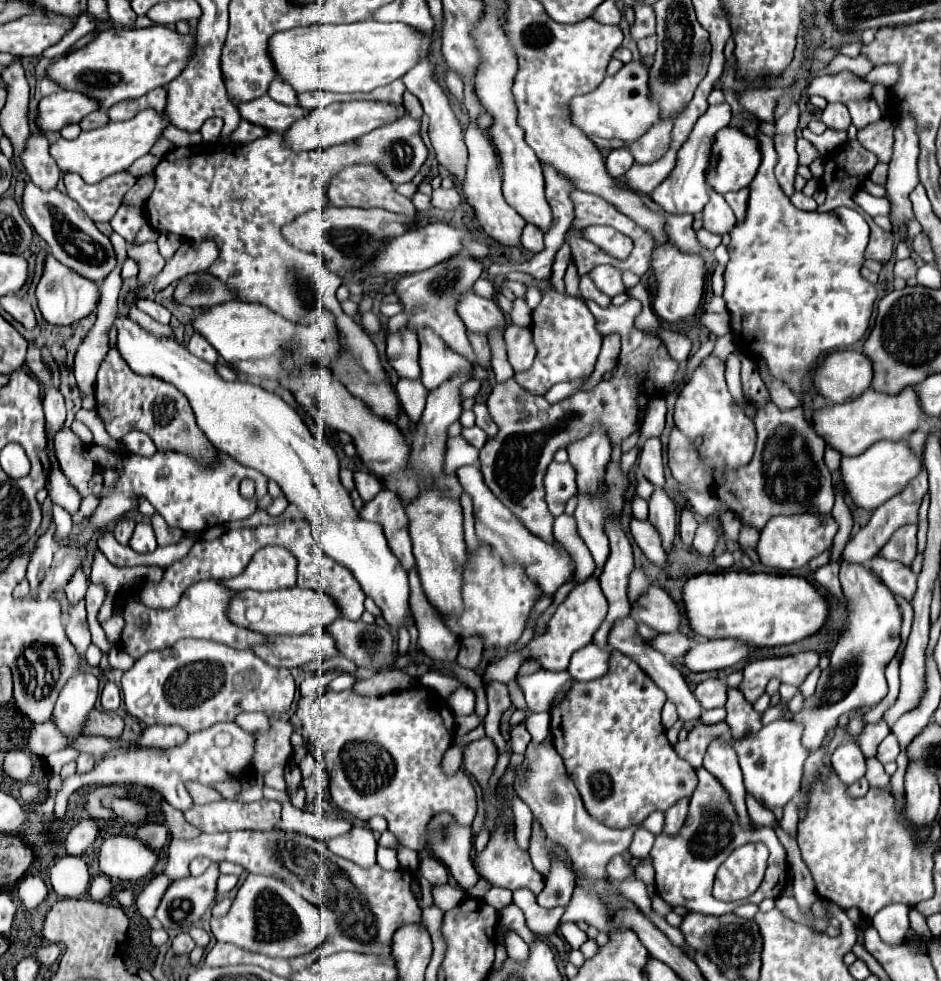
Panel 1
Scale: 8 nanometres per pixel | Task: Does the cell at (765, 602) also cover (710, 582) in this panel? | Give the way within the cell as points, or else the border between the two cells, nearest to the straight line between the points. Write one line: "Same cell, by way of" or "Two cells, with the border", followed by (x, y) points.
Same cell, by way of (738, 599)

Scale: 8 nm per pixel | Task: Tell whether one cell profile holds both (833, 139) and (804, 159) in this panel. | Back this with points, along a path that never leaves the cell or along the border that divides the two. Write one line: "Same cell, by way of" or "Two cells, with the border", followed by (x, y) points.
Two cells, with the border (802, 138), (810, 141), (810, 143), (812, 143), (812, 145), (816, 147), (820, 155)

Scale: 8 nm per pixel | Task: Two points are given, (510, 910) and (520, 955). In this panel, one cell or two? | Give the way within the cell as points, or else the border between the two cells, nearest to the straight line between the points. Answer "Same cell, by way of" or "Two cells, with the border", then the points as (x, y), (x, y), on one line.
Two cells, with the border (510, 930), (515, 931), (530, 946)

